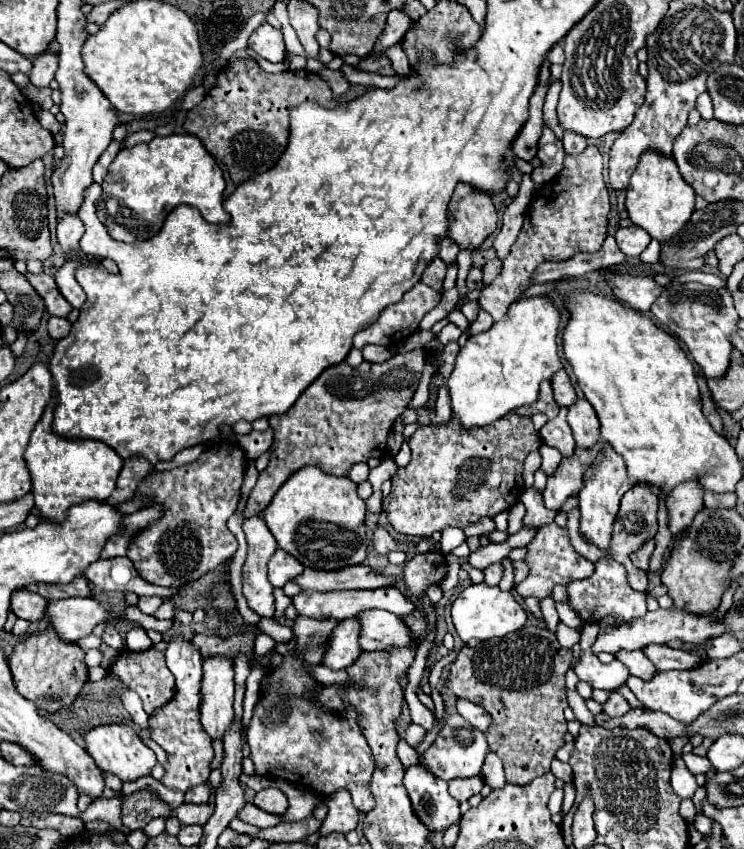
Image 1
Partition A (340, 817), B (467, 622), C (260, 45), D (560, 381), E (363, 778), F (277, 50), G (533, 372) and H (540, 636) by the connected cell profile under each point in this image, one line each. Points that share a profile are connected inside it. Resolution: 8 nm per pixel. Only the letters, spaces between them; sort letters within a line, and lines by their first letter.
A
B
C F
D
E
G
H

